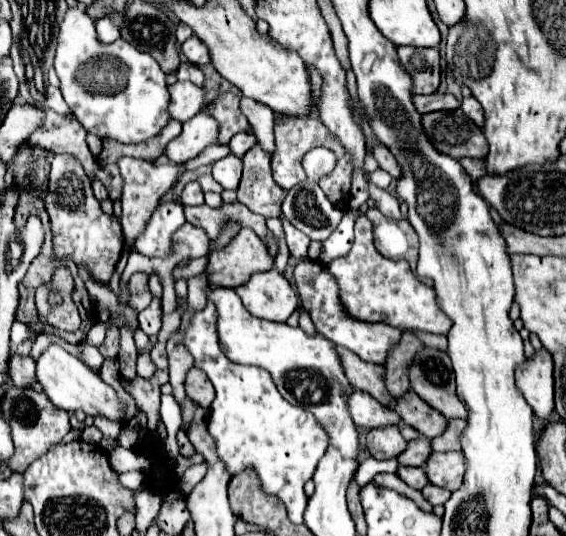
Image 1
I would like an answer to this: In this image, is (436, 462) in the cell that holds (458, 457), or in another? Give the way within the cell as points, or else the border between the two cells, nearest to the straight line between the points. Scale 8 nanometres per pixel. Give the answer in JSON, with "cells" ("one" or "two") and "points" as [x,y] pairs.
{"cells":"one","points":[[447,463]]}

